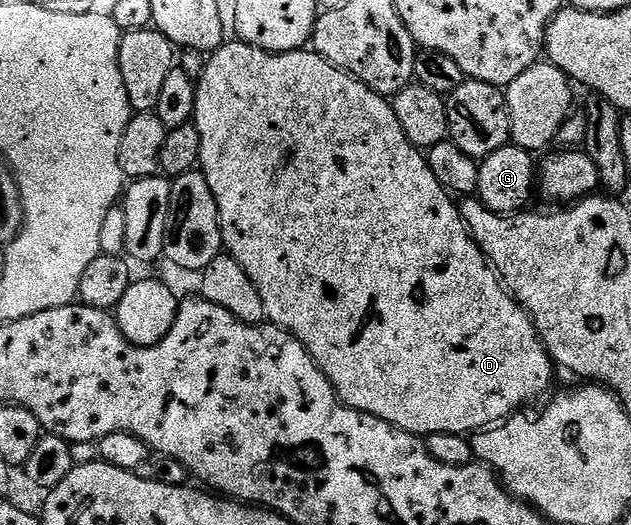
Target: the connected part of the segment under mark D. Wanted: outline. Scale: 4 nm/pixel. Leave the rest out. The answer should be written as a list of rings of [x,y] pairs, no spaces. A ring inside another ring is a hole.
[[[226,42],[221,48],[211,53],[207,57],[204,65],[204,73],[196,84],[196,111],[194,113],[194,123],[200,135],[200,163],[199,171],[203,172],[206,182],[216,199],[218,214],[220,215],[220,233],[224,239],[224,248],[227,255],[234,257],[238,266],[246,270],[250,282],[258,290],[258,298],[262,298],[265,317],[273,325],[279,326],[284,331],[302,342],[302,346],[310,354],[310,358],[320,367],[322,374],[332,383],[332,388],[336,396],[347,408],[353,408],[359,412],[370,414],[374,418],[382,418],[382,422],[390,422],[390,426],[401,428],[404,432],[411,432],[412,435],[427,438],[439,432],[458,432],[461,434],[475,434],[481,430],[487,430],[513,415],[517,410],[523,409],[527,400],[536,400],[552,384],[552,371],[554,365],[548,351],[544,349],[543,342],[532,325],[532,319],[524,311],[512,296],[512,293],[504,287],[501,279],[496,274],[495,268],[488,262],[484,251],[476,245],[472,239],[472,233],[464,225],[464,219],[460,217],[460,209],[457,201],[434,178],[434,170],[430,170],[425,153],[421,149],[415,148],[406,138],[402,130],[402,122],[394,114],[391,103],[385,97],[379,96],[374,90],[370,90],[360,80],[355,80],[348,72],[343,72],[341,68],[334,67],[330,62],[326,62],[316,52],[311,50],[301,50],[299,52],[263,52],[249,44],[239,42]]]

